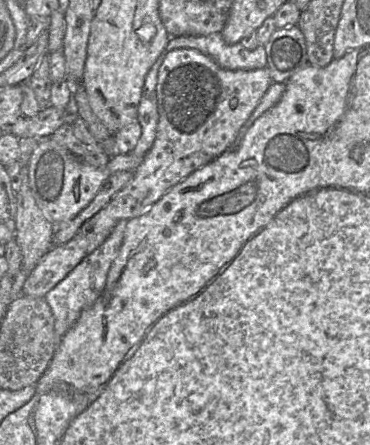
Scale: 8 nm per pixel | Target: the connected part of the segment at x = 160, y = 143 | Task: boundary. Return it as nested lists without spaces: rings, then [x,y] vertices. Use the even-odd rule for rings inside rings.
[[[196,49],[169,51],[158,71],[156,98],[159,117],[156,136],[141,164],[135,169],[133,179],[105,207],[84,222],[71,240],[53,245],[29,273],[21,293],[45,297],[108,238],[119,221],[140,216],[170,188],[231,147],[236,142],[240,128],[272,83],[267,67],[228,70]]]

